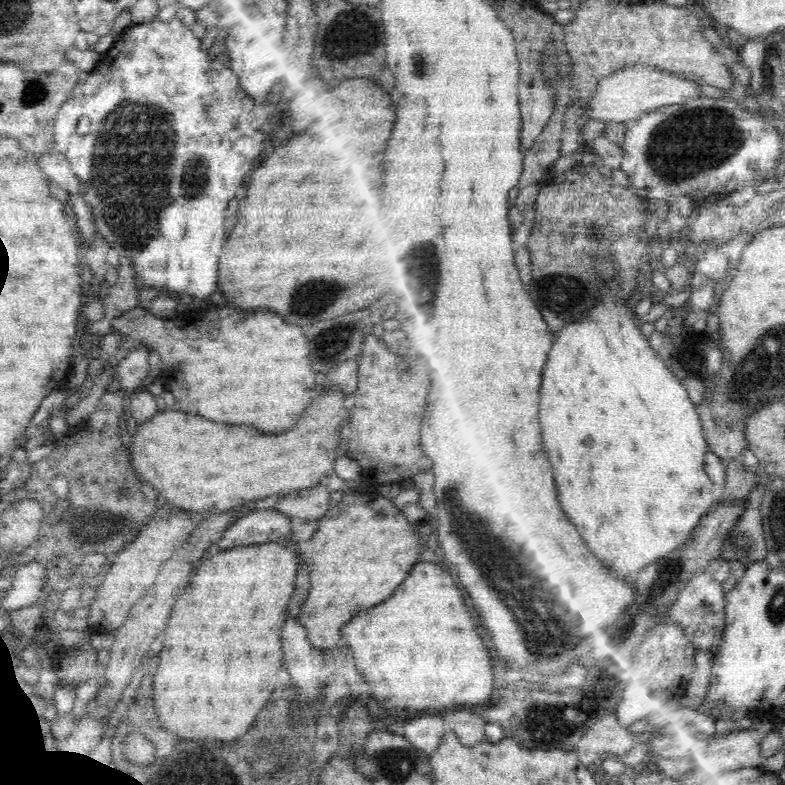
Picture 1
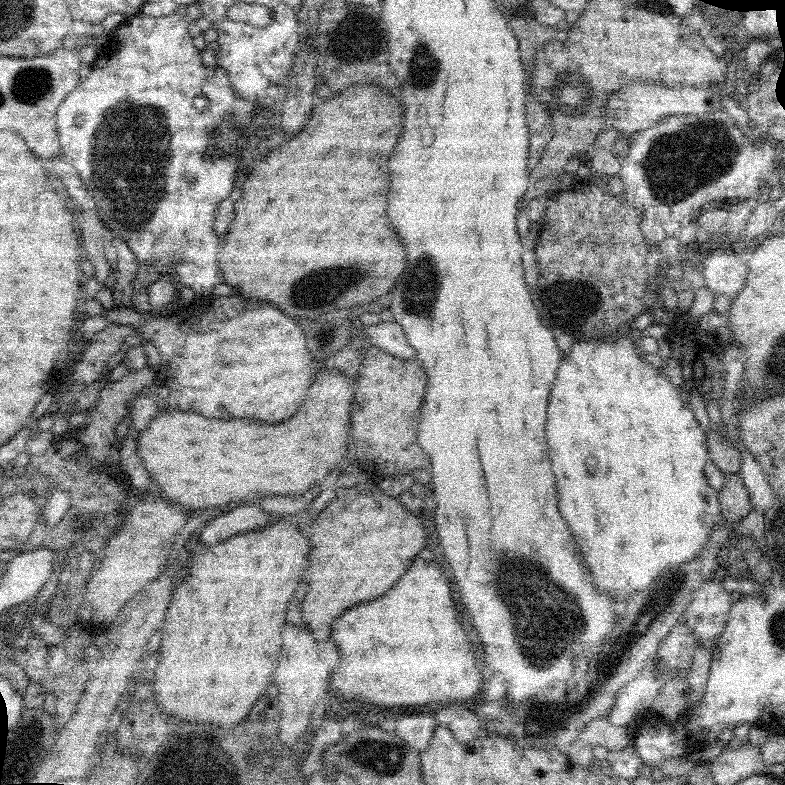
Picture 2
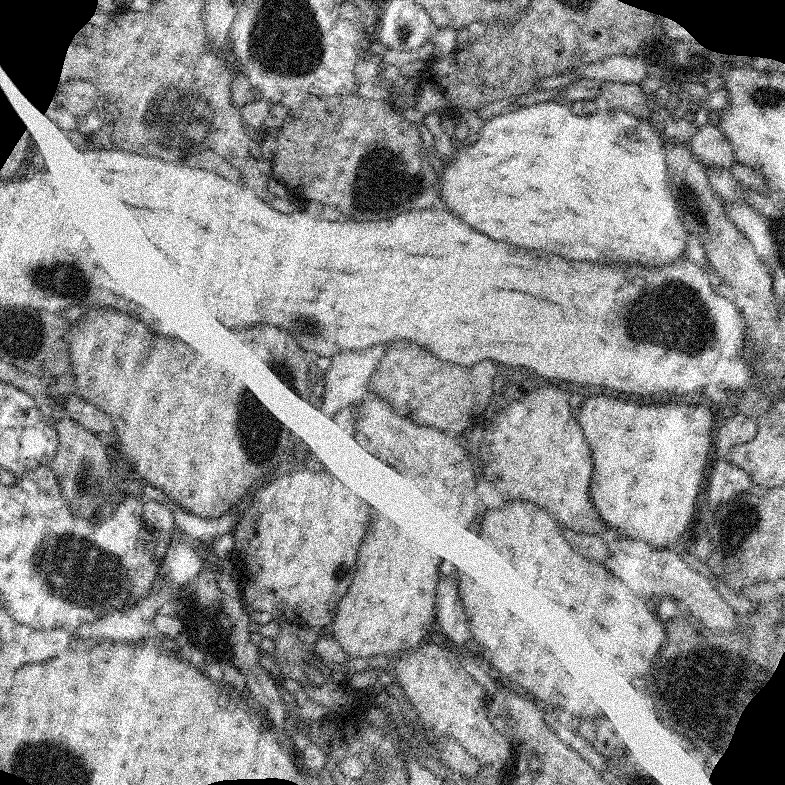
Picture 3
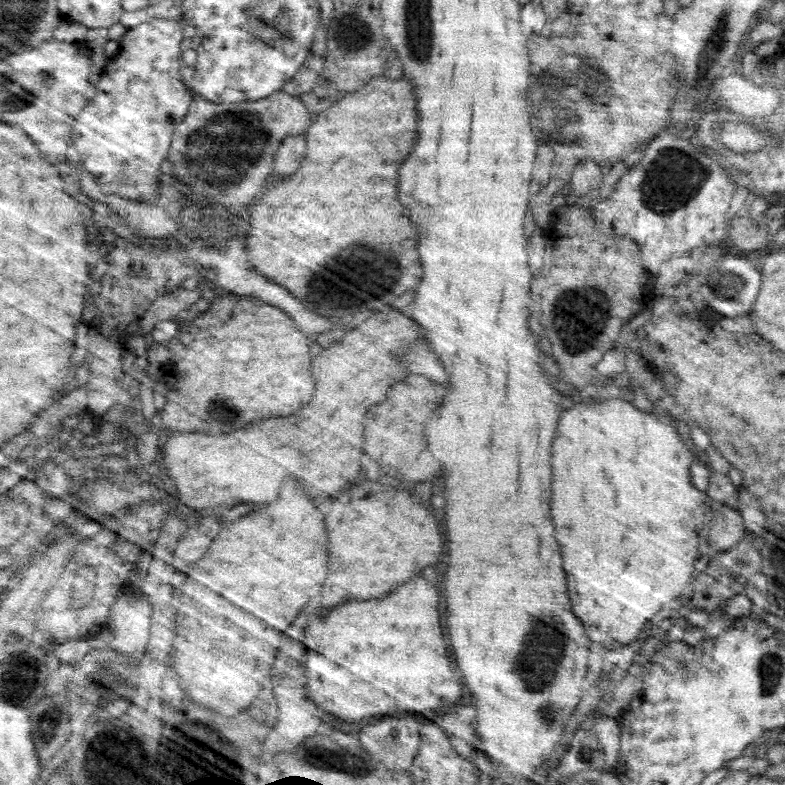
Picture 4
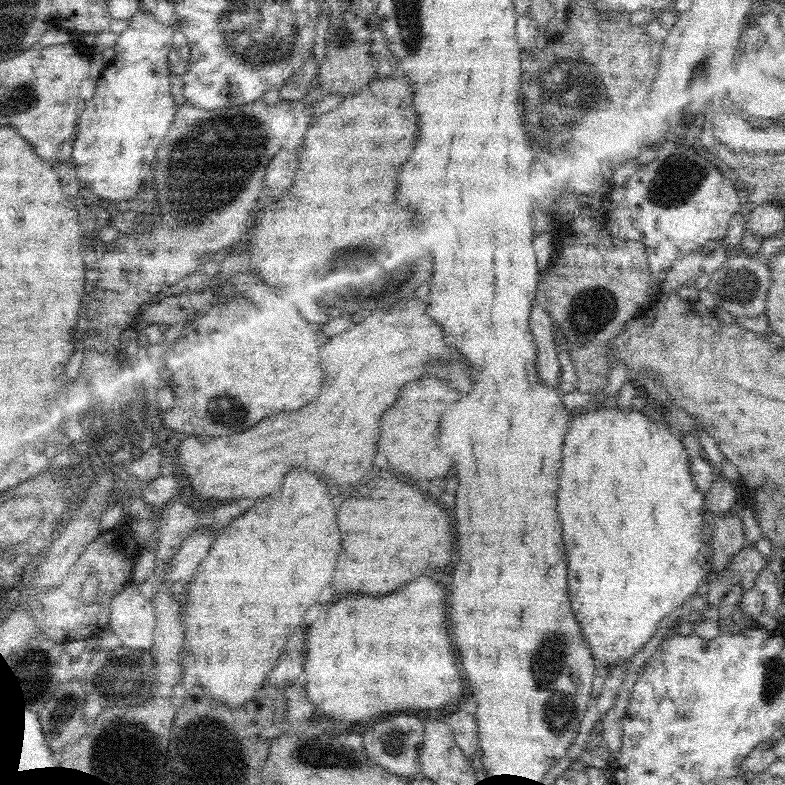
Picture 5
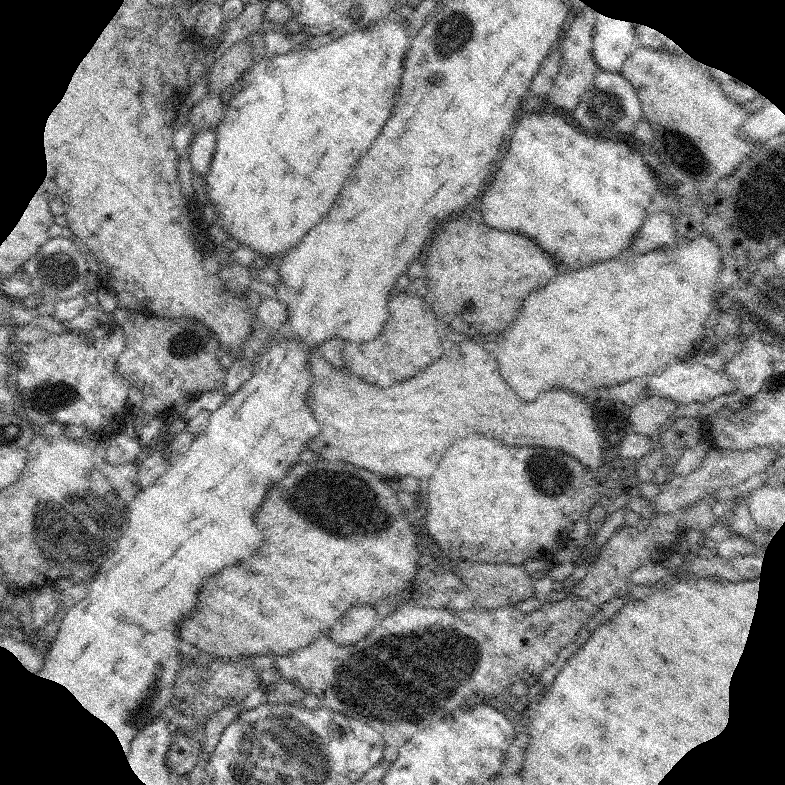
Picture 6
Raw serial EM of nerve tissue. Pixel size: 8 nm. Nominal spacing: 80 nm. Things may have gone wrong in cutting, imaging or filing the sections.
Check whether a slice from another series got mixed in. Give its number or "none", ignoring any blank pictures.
none

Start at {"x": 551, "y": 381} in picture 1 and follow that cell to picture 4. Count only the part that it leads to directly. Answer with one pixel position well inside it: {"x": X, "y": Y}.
{"x": 631, "y": 525}

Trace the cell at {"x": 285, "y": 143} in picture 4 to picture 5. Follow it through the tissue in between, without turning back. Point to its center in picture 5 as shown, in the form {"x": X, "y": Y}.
{"x": 282, "y": 170}

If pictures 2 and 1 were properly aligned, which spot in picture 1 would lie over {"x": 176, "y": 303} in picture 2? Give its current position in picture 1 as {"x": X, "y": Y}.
{"x": 180, "y": 310}

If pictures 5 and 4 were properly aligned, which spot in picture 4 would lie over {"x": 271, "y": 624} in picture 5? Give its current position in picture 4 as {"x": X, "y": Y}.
{"x": 264, "y": 628}

